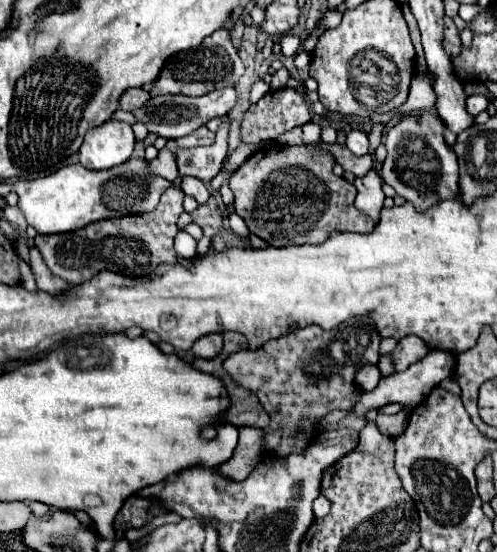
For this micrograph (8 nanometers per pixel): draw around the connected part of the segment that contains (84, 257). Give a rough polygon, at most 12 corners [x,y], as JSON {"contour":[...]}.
{"contour":[[183,191],[147,215],[35,235],[49,271],[71,285],[103,269],[147,275],[175,263]]}

